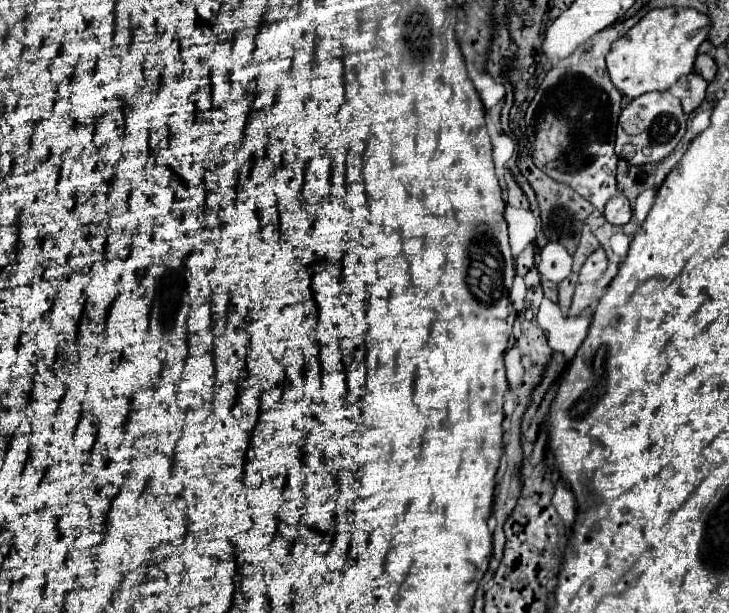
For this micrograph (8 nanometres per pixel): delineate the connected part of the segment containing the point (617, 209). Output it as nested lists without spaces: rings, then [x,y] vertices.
[[[616,195],[614,199],[610,199],[606,203],[606,211],[604,211],[604,217],[608,223],[612,225],[626,225],[632,217],[632,207],[630,207],[630,201],[624,197],[624,195]]]

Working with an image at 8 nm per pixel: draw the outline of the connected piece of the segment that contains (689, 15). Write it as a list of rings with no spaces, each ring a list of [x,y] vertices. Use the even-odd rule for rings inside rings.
[[[666,7],[648,11],[606,55],[606,67],[614,87],[628,99],[648,91],[668,91],[682,75],[692,73],[700,43],[710,31],[710,19],[698,11]]]

